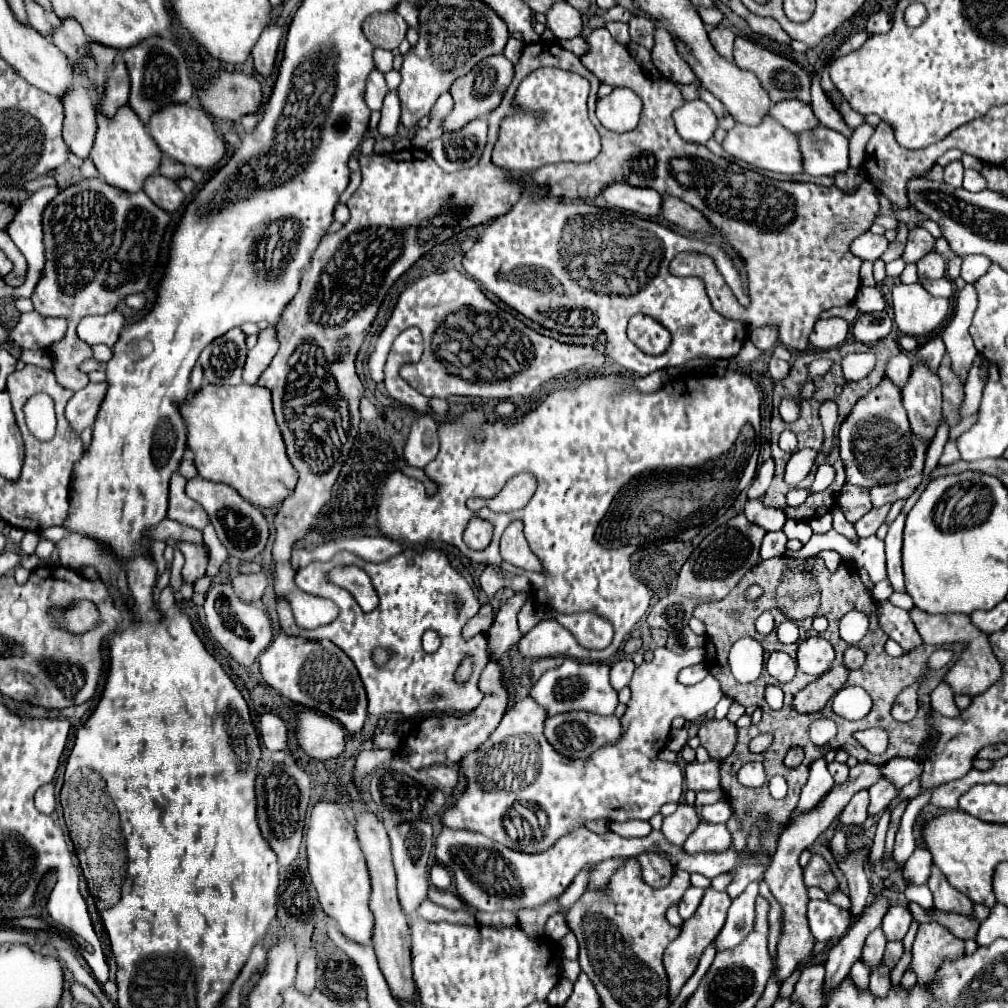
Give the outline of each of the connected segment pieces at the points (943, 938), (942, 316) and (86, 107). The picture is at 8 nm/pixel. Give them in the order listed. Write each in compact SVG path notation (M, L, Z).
M926 923L918 927L916 941L912 945L910 967L918 975L918 983L930 983L942 959L958 959L964 953L964 941L954 937L946 927L938 923Z
M900 283L892 289L892 309L898 329L920 337L936 331L948 319L950 301L930 295L920 283Z
M74 85L68 95L62 99L64 105L64 141L68 143L70 151L80 157L88 159L90 147L94 145L94 135L98 129L96 121L96 107L92 103L90 93L82 85Z

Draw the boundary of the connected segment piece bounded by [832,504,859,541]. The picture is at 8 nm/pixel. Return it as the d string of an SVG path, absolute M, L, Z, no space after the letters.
M834 504L834 510L832 510L832 512L832 528L834 528L838 533L844 535L848 539L856 541L859 537L855 531L854 525L846 521L844 514L837 504Z

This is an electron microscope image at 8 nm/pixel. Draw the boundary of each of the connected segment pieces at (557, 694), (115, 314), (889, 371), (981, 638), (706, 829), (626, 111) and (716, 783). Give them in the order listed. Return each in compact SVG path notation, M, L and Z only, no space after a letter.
M566 657L558 669L546 671L540 681L532 687L530 695L548 709L548 715L566 713L584 709L598 715L612 715L618 705L618 695L608 683L608 665L606 663L582 663L576 659Z
M110 311L108 315L96 315L96 317L84 317L78 325L78 337L82 341L86 341L88 345L98 345L104 343L108 347L112 347L118 337L120 331L124 327L126 319L120 311Z
M906 351L894 355L892 359L888 359L888 365L886 365L886 375L890 379L894 379L894 383L898 387L904 387L908 377L910 377L910 367L912 367L912 361L910 361L910 355Z
M910 609L910 619L916 625L916 631L920 633L922 641L928 645L948 645L948 643L962 643L964 651L960 655L960 659L954 663L954 667L946 673L944 681L950 683L950 687L954 689L954 693L966 693L970 697L984 693L1002 673L1002 665L996 659L996 655L992 653L990 645L988 645L988 635L978 631L968 615L926 615L920 609Z
M700 823L684 843L684 849L688 853L724 851L728 847L732 847L728 829L724 825L712 825L712 823Z
M614 89L608 97L598 99L596 117L600 123L614 131L614 133L626 133L632 131L642 113L642 99L630 89Z
M719 761L689 763L685 769L685 784L689 790L720 791L720 764Z

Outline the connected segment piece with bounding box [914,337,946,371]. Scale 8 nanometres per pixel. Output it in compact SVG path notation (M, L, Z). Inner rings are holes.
M934 337L934 339L930 339L924 347L916 349L916 351L914 351L914 357L922 357L922 359L930 365L930 369L936 371L938 365L940 365L940 361L942 361L942 355L944 355L944 353L946 353L946 349L944 349L942 339L940 339L940 337Z

